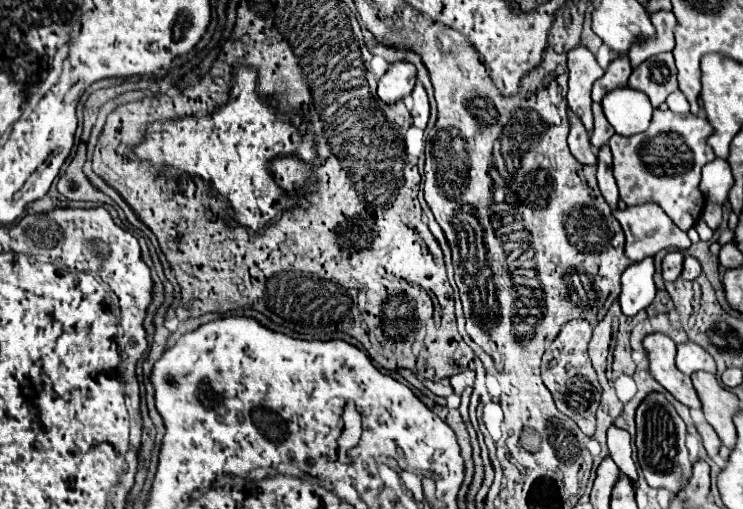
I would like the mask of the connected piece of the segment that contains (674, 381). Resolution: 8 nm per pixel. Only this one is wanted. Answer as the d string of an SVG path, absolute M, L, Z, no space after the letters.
M654 332L644 338L644 350L648 354L648 370L652 378L662 384L678 402L688 408L700 410L700 400L696 400L696 390L692 388L690 376L684 376L674 362L676 344L670 336Z

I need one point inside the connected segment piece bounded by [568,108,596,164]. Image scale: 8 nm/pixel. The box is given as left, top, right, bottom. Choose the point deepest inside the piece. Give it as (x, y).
(578, 140)

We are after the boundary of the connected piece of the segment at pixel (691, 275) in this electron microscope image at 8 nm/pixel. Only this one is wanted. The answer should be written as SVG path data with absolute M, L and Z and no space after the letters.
M686 254L686 258L684 258L682 278L684 278L684 280L696 280L700 274L702 274L702 266L700 266L700 262L698 262L694 256Z

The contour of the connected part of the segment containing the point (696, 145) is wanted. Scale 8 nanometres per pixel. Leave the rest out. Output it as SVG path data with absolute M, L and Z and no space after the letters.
M654 110L650 128L642 134L630 138L614 134L608 146L614 158L612 172L620 198L628 206L654 202L680 230L690 230L702 216L706 204L706 198L700 192L700 172L704 164L716 158L712 146L708 144L712 134L714 128L704 116L676 114L670 110Z

